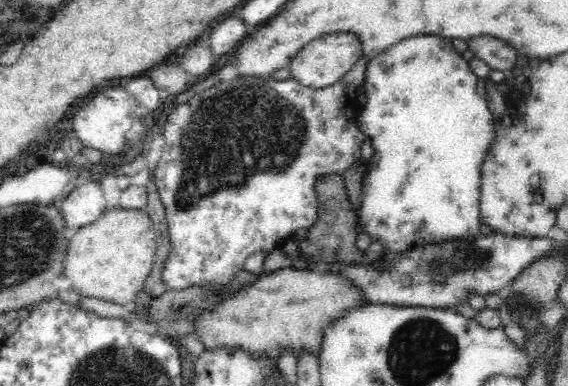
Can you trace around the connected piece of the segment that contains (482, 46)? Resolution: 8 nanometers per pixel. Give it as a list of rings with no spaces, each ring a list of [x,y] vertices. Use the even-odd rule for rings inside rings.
[[[482,35],[482,37],[476,36],[472,39],[466,39],[466,43],[468,44],[467,49],[472,52],[474,59],[482,60],[490,70],[504,71],[516,67],[518,57],[516,48],[512,49],[510,45],[502,43],[501,39]]]

